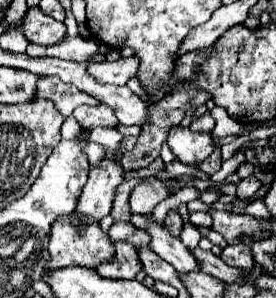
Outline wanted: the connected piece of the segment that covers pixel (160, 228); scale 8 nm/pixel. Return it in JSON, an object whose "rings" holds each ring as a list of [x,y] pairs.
{"rings":[[[130,213],[130,223],[138,229],[144,229],[152,237],[150,243],[152,251],[158,253],[164,261],[168,261],[178,273],[200,271],[192,253],[182,245],[178,237],[172,237],[168,229],[164,229],[164,223],[158,223],[152,215],[136,215],[136,213]]]}

